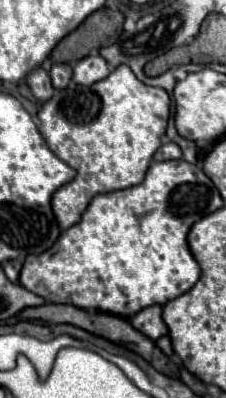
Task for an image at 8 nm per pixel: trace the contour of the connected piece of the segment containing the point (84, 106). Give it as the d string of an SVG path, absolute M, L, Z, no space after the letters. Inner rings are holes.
M129 66L115 68L105 80L95 82L91 86L81 86L71 82L65 90L55 90L53 98L45 102L43 110L39 112L39 120L41 120L39 132L49 144L49 148L53 150L53 154L77 170L77 176L69 184L61 186L51 200L53 212L63 230L71 228L81 220L81 214L85 212L93 196L137 186L143 182L145 172L153 160L153 154L159 150L161 138L165 136L169 108L171 108L169 94L163 88L147 86L141 80L137 80L137 76Z

